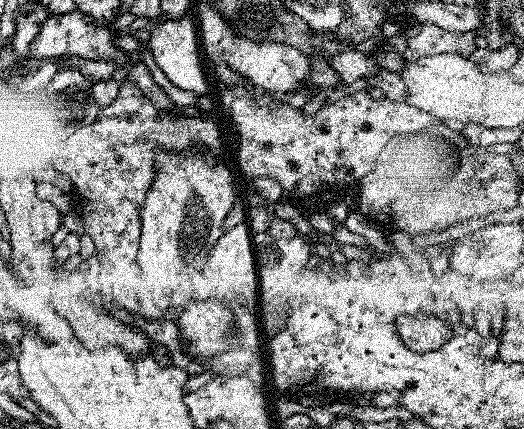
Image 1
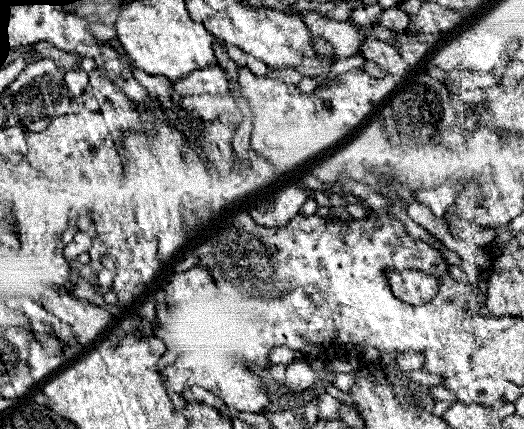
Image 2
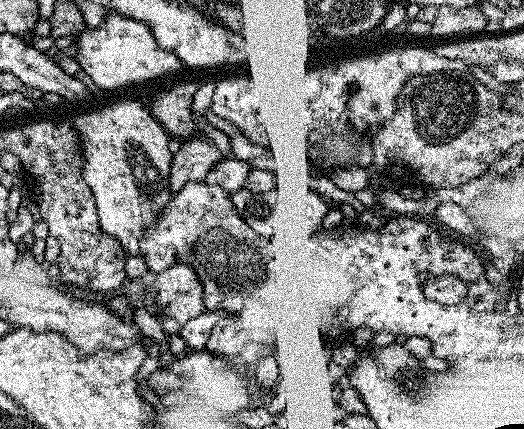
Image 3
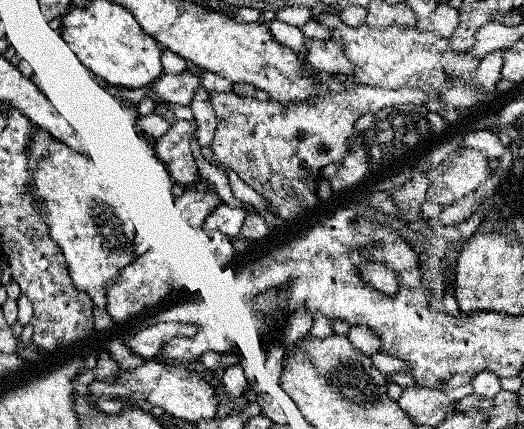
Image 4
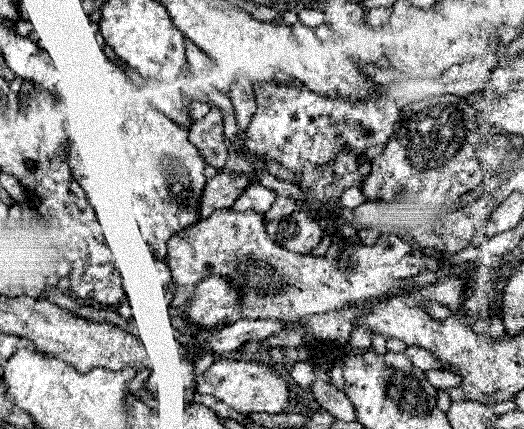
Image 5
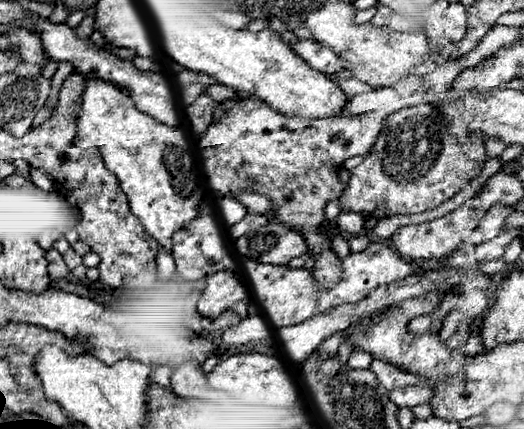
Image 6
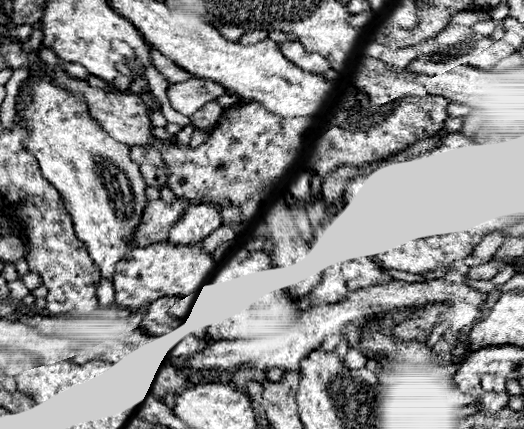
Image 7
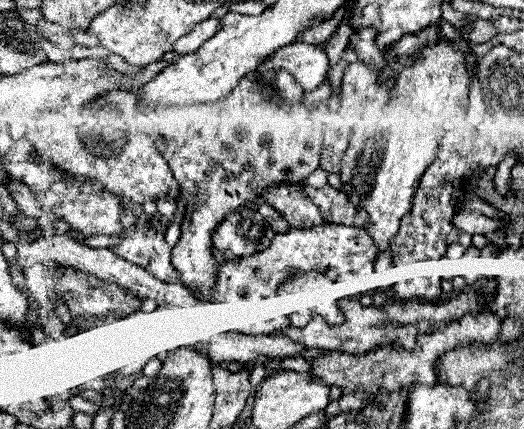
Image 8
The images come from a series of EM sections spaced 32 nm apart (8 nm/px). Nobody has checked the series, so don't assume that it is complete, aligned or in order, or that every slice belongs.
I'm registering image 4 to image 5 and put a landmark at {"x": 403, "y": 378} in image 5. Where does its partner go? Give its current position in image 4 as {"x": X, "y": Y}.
{"x": 346, "y": 364}

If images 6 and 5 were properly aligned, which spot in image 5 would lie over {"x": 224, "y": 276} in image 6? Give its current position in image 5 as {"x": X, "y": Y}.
{"x": 221, "y": 279}

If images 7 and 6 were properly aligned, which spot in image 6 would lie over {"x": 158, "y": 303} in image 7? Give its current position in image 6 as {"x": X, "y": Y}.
{"x": 218, "y": 277}

